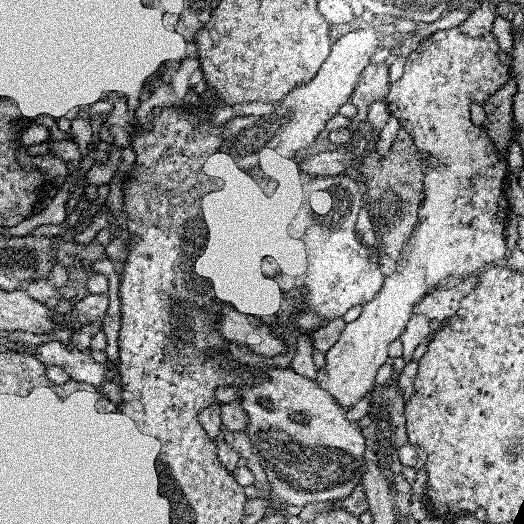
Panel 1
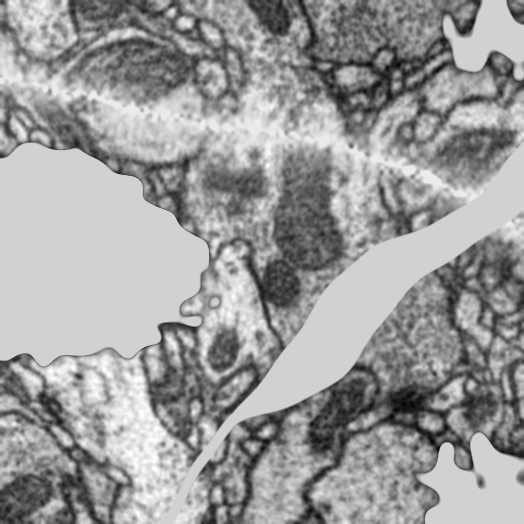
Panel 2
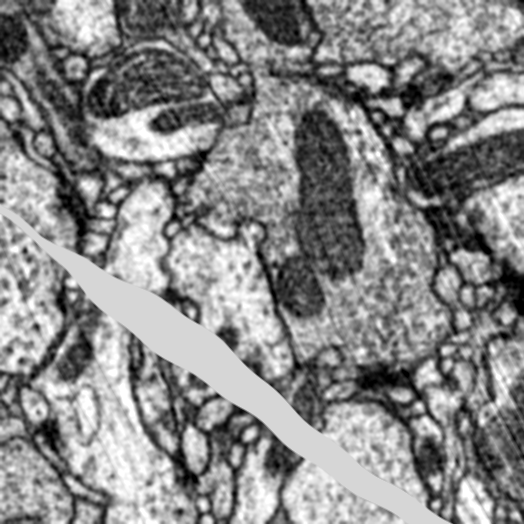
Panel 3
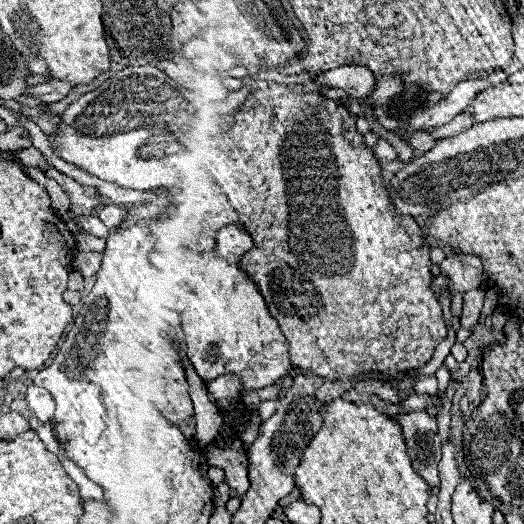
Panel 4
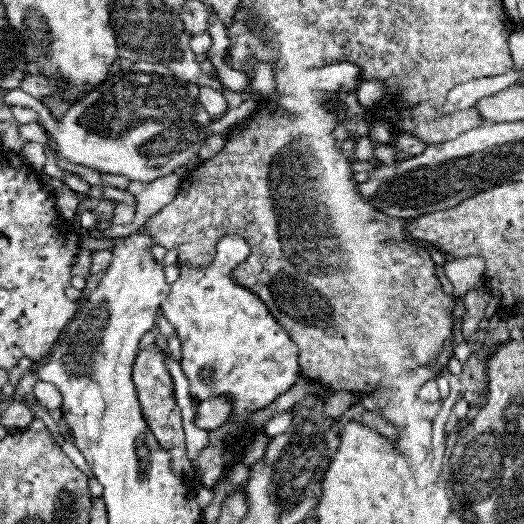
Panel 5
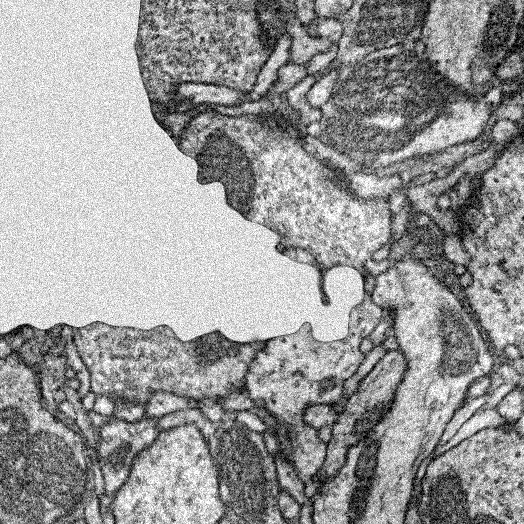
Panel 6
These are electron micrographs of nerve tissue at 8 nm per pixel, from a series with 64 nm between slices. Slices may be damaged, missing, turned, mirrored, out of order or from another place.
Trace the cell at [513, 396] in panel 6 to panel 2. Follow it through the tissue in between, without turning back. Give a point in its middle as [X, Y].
[8, 404]

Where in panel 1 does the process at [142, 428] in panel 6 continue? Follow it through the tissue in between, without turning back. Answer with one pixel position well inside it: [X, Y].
[196, 6]

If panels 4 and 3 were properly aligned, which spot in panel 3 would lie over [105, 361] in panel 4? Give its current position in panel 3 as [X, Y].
[96, 366]

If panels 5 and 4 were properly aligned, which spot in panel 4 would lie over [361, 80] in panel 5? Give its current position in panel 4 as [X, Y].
[368, 82]

